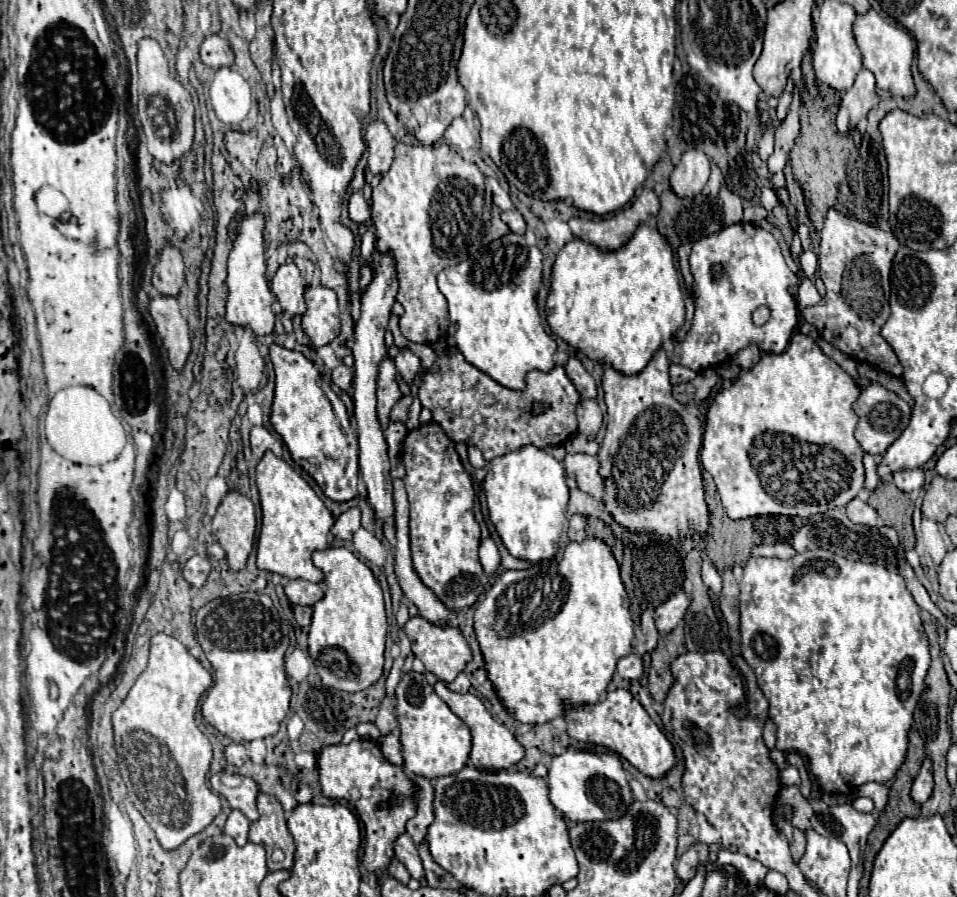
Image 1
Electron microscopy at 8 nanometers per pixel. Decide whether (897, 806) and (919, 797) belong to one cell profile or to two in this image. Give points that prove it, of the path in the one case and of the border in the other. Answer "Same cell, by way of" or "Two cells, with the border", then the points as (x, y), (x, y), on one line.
Two cells, with the border (921, 805), (911, 798), (910, 791), (926, 758)

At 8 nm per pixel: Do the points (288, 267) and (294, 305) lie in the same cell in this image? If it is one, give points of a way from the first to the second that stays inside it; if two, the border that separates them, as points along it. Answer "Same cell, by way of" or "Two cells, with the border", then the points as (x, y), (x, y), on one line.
Same cell, by way of (295, 276)

